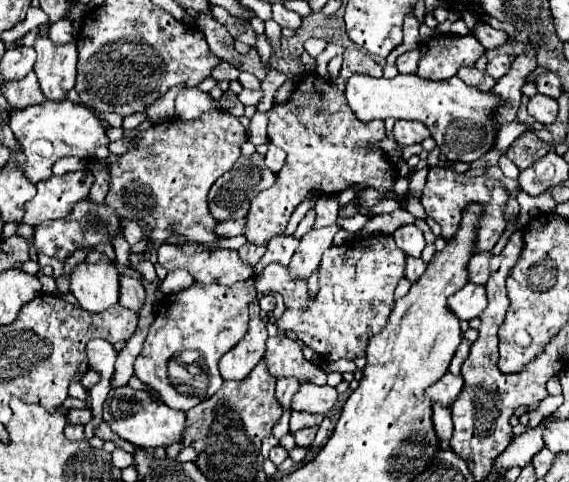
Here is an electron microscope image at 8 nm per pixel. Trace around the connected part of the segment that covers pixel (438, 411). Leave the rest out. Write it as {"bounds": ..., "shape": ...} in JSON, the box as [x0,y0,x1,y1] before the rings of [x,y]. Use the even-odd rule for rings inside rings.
{"bounds":[433,404,453,444],"shape":[[[433,404],[433,426],[435,426],[435,434],[437,438],[447,444],[453,436],[453,420],[451,420],[451,412],[449,408],[443,408],[441,404]]]}

